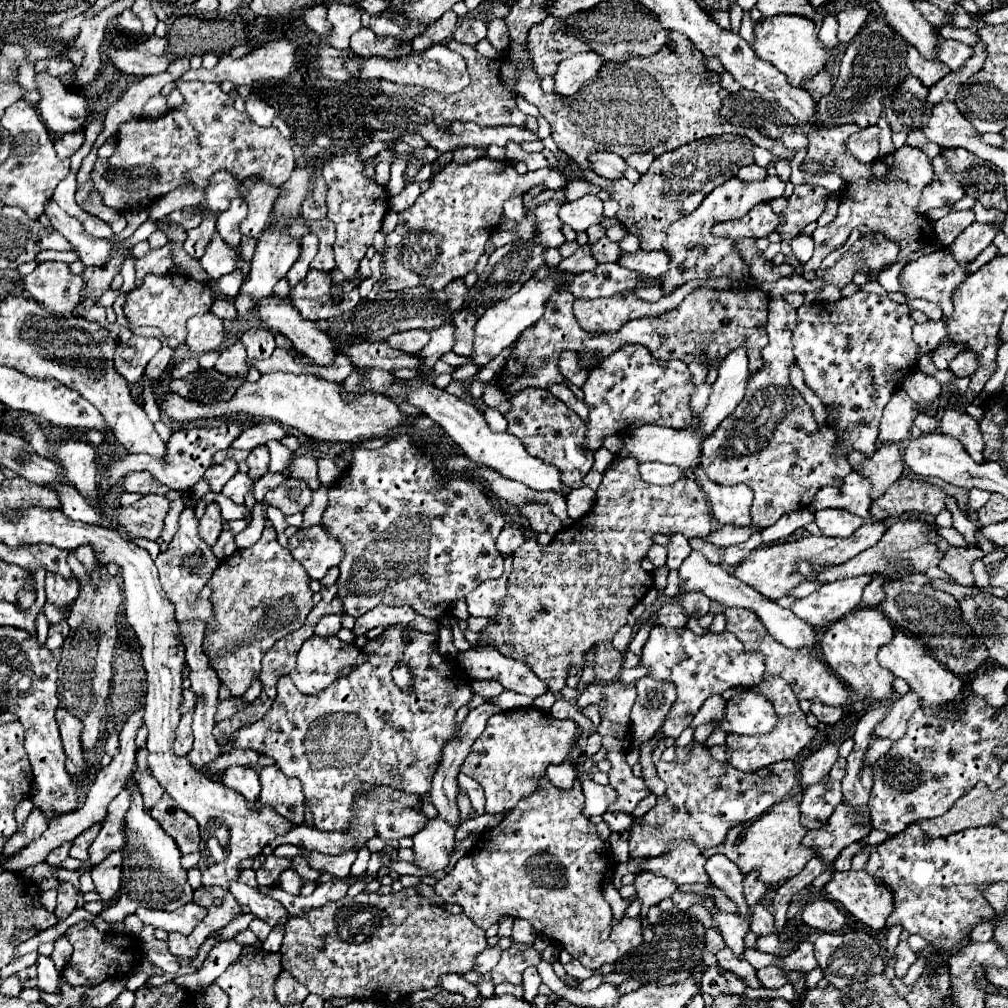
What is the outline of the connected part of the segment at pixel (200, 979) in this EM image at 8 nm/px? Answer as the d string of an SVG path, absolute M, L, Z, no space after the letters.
M226 940L226 942L220 942L218 946L214 946L210 952L208 952L208 958L202 966L202 970L198 970L196 974L192 976L182 976L182 978L176 978L174 982L178 982L178 986L194 992L196 986L204 986L204 984L212 984L226 968L228 964L236 962L238 956L242 952L242 944L234 942L234 940Z

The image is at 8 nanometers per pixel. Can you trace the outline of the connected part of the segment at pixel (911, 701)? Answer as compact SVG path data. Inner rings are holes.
M908 692L900 696L886 716L876 724L874 728L874 738L890 738L890 740L900 740L906 734L906 722L910 718L910 712L918 708L918 696L914 692Z

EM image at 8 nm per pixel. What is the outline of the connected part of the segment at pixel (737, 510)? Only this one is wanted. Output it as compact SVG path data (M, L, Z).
M694 468L696 480L708 496L712 516L720 524L730 526L750 526L750 506L752 506L752 492L746 484L736 486L718 486L706 480L702 468Z

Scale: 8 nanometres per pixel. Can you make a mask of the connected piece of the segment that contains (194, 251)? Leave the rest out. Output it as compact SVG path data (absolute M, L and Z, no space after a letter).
M204 216L202 224L196 230L188 230L188 238L184 242L184 250L188 252L188 256L200 260L214 230L216 230L216 216Z

